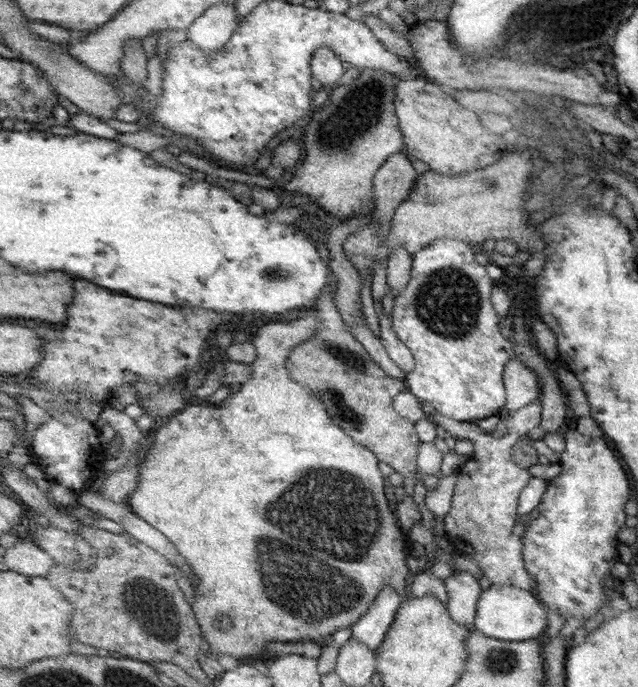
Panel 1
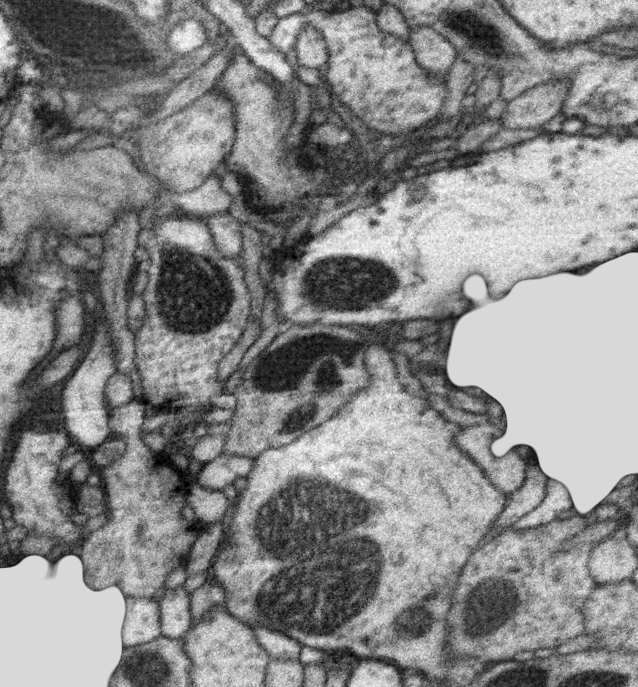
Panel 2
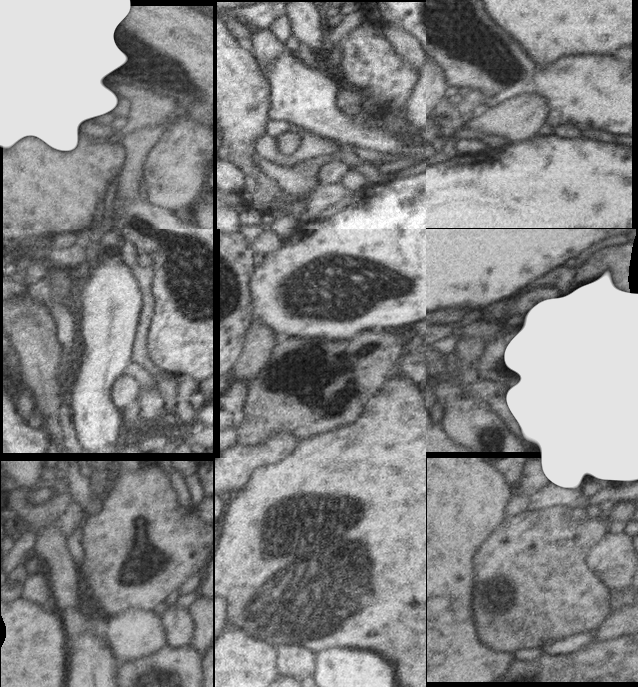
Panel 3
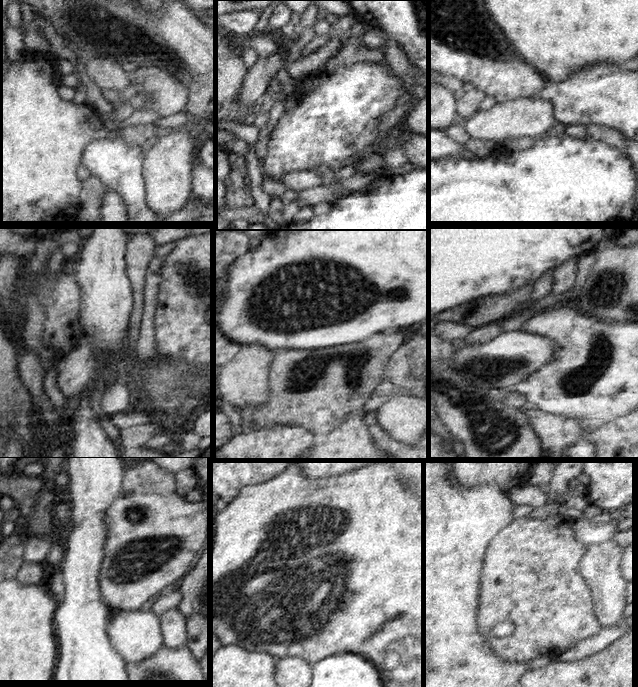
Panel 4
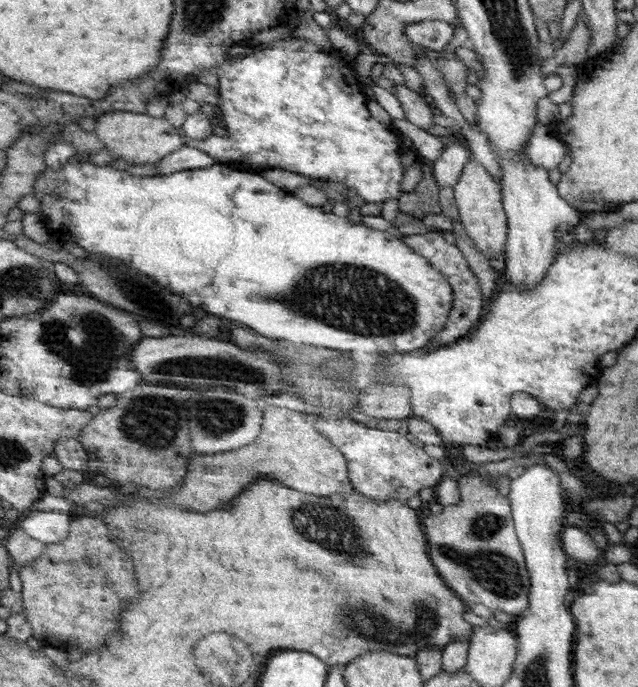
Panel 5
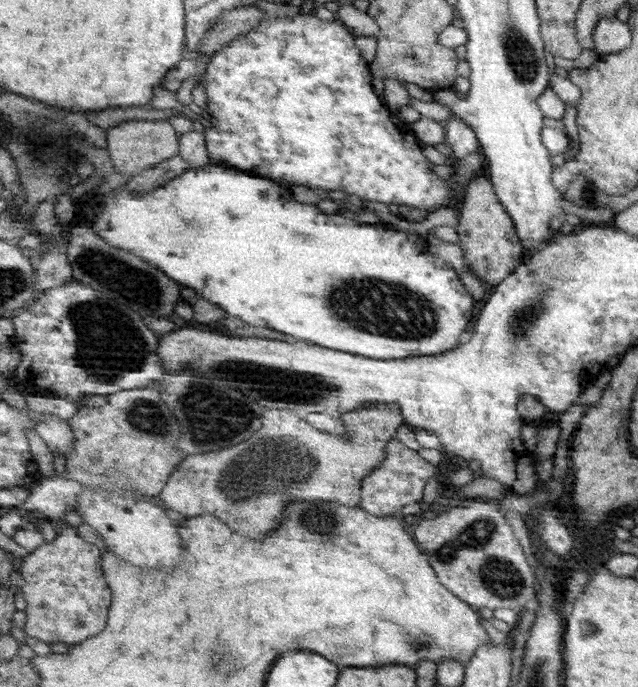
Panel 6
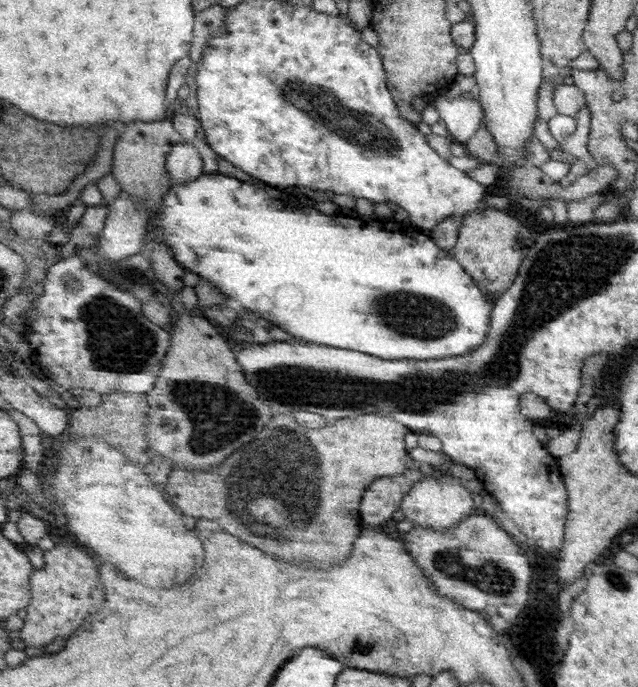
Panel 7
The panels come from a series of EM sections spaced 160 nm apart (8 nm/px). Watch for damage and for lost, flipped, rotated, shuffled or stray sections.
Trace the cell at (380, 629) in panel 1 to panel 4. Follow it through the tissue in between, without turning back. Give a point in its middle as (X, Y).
(290, 675)

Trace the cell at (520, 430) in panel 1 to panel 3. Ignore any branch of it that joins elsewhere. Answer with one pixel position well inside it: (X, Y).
(141, 547)

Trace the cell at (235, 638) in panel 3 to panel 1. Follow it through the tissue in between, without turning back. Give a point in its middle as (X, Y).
(425, 653)

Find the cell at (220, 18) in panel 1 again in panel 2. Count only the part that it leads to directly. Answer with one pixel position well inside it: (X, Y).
(430, 51)

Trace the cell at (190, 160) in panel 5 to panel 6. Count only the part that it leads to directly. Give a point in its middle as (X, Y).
(159, 176)

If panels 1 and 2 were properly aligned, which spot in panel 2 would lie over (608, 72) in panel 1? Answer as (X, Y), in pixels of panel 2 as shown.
(29, 72)

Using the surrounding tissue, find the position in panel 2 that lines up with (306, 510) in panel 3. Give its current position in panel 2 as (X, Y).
(304, 511)

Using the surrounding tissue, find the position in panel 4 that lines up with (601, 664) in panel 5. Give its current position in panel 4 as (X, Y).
(30, 656)

